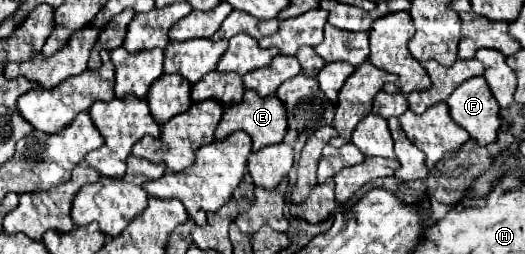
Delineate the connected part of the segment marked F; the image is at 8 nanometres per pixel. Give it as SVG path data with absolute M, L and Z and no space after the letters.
M472 77L448 97L452 119L464 127L480 145L494 143L502 125L500 105L494 101L484 77Z

